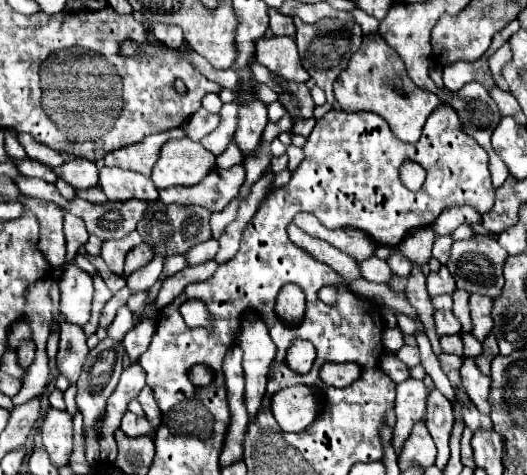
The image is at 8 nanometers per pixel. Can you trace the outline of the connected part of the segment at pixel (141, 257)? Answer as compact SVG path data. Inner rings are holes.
M147 244L135 246L135 250L131 250L131 254L127 254L127 260L125 260L125 276L143 268L151 260L153 260L153 254L151 254L151 248Z

